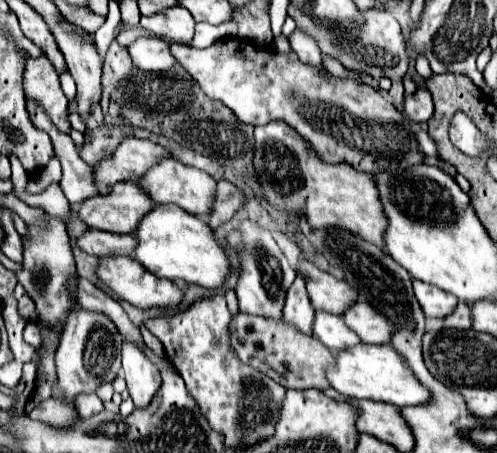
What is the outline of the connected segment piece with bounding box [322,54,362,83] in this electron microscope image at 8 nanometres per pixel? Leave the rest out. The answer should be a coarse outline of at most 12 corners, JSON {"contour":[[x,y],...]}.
{"contour":[[322,55],[326,70],[341,79],[362,83],[352,71],[347,71],[338,60]]}

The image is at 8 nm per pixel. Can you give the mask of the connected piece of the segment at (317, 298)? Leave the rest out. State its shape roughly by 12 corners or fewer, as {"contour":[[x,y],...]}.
{"contour":[[298,264],[316,310],[342,314],[356,298],[344,280]]}

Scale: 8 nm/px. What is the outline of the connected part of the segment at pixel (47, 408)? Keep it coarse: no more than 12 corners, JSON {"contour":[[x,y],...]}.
{"contour":[[48,398],[30,418],[56,428],[70,428],[78,412],[56,398]]}

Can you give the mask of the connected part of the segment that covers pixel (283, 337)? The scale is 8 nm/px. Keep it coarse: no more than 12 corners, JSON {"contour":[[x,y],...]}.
{"contour":[[238,312],[230,342],[284,388],[328,388],[334,354],[282,320]]}

